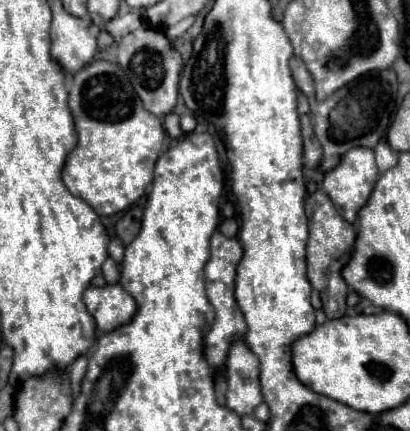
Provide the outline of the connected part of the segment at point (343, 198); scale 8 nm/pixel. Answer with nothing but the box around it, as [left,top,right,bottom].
[322,147,378,223]

